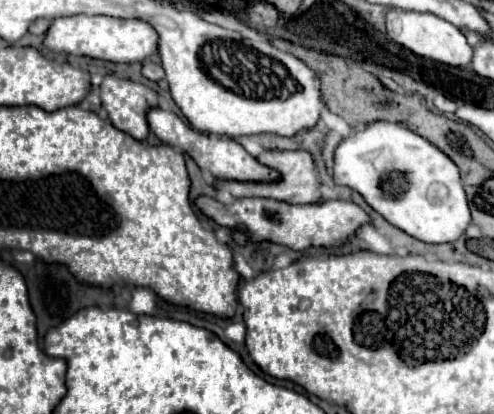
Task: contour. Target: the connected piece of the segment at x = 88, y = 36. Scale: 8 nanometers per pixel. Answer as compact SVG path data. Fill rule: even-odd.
M74 15L66 19L54 19L50 25L50 31L46 33L44 45L58 53L86 55L94 59L112 61L112 63L142 63L146 57L152 57L154 53L158 53L158 33L150 23L140 19Z

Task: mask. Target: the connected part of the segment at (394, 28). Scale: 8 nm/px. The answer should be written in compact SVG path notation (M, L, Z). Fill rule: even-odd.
M388 9L386 11L386 31L388 37L394 39L396 43L404 45L406 49L410 49L412 53L424 57L424 59L432 59L438 63L446 63L446 65L470 65L470 55L472 55L472 47L466 43L466 37L460 33L458 27L454 27L452 23L446 23L444 19L436 17L434 13L420 13L420 11L404 11L404 9Z

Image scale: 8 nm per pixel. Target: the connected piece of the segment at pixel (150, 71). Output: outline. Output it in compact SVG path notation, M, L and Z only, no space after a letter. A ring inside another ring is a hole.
M146 59L144 61L144 69L142 69L144 77L148 77L150 81L162 81L164 79L164 69L160 63L156 63L154 59Z

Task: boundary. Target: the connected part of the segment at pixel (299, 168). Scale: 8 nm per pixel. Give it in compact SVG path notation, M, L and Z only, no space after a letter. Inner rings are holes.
M262 151L256 157L262 165L268 165L272 169L276 169L280 173L278 181L268 181L268 183L252 183L252 181L218 181L214 179L214 187L216 189L226 189L230 191L234 197L268 197L268 199L278 199L278 201L286 201L286 203L314 203L320 201L320 193L318 193L318 175L316 175L316 167L314 161L310 157L310 153L306 151Z

